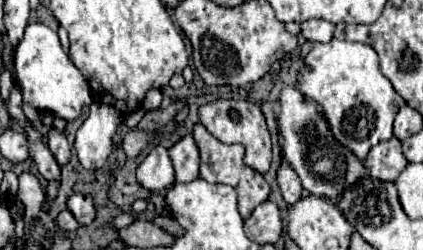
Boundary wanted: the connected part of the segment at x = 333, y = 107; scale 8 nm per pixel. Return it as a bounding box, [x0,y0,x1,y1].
[298,38,404,160]

